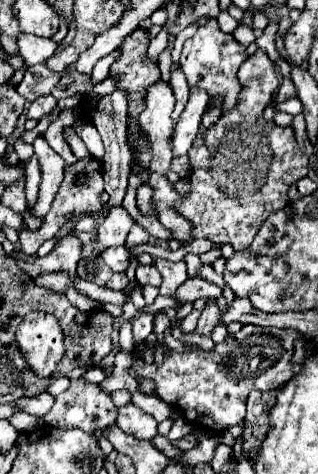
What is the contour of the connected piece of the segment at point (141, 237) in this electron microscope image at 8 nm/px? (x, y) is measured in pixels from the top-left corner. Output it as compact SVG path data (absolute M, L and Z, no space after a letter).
M134 223L132 225L132 229L130 229L130 233L128 233L128 239L126 239L126 247L128 247L128 251L132 253L132 247L136 247L136 245L142 245L148 243L152 237L148 235L148 231L142 227L142 225L138 225L138 223Z

